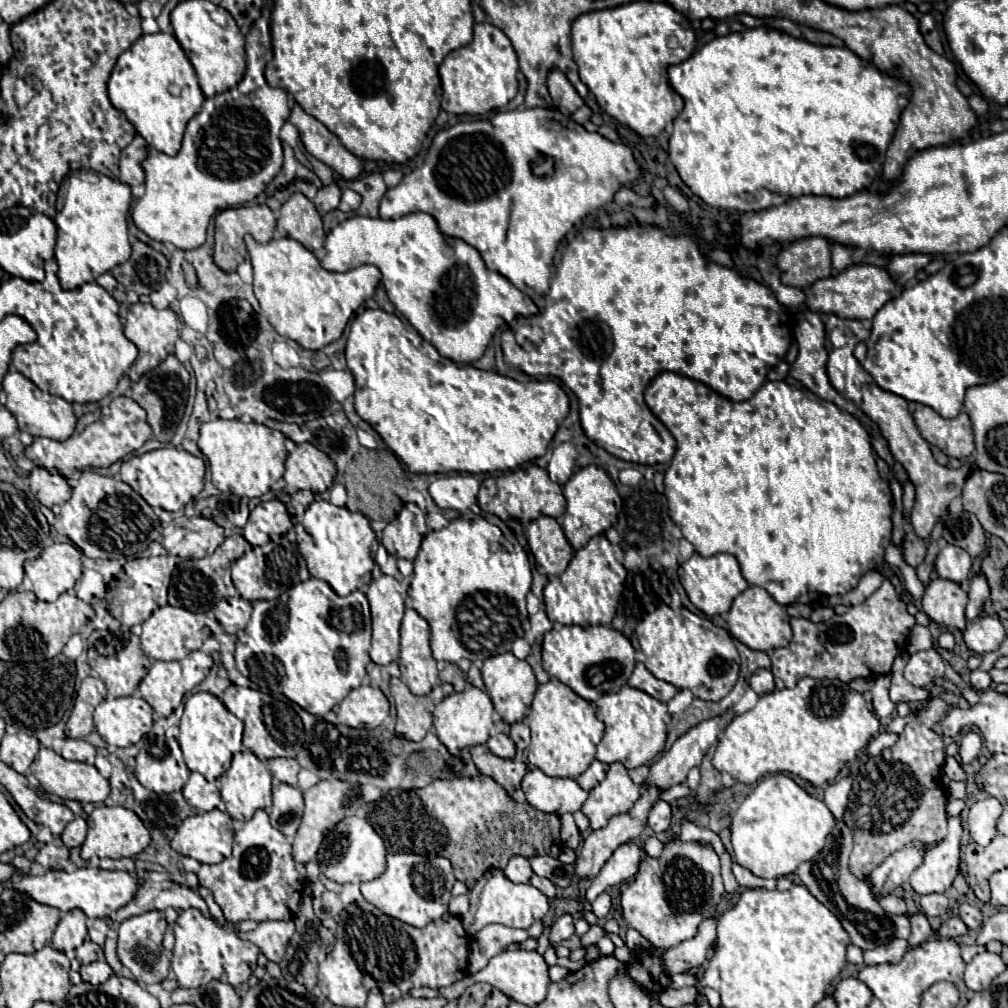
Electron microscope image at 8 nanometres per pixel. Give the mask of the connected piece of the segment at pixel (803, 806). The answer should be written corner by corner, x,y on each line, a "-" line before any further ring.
785,774
767,776
741,802
731,820
735,862
759,878
789,876
801,862
815,858
823,850
833,826
833,814
821,800
809,796

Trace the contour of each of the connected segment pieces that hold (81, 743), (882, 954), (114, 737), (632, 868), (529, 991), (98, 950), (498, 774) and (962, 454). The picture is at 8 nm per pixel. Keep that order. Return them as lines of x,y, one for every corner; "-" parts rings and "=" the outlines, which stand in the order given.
67,738
65,746
61,750
61,756
65,760
79,760
79,762
93,764
93,760
95,760
95,748
89,742
85,742
85,740
=
891,940
885,946
863,952
865,964
899,964
899,960
903,960
907,948
909,948
907,940
=
105,694
105,700
95,708
95,728
99,732
99,736
107,742
107,744
113,744
113,746
119,746
119,748
125,748
125,746
133,746
137,744
153,726
153,708
139,696
127,696
127,698
106,698
108,696
=
635,842
621,844
613,856
607,860
607,864
601,868
601,872
591,880
591,886
587,888
585,900
593,902
601,892
605,892
609,886
623,884
629,878
635,876
641,864
641,848
=
503,950
497,956
493,956
489,960
489,964
477,972
477,982
487,982
495,988
499,988
507,998
527,1004
527,1006
535,1006
539,1002
545,1000
547,994
547,986
549,986
549,974
547,974
549,966
545,964
543,956
539,956
535,950
533,952
525,952
525,950
=
89,938
77,948
77,960
81,962
81,964
91,964
91,962
95,962
95,960
105,960
103,958
103,948
101,946
97,946
95,942
91,942
=
473,746
471,748
471,756
475,766
481,770
481,774
491,776
495,782
499,782
509,794
513,794
513,790
521,788
521,780
527,772
525,762
517,762
517,760
507,760
507,758
499,758
495,754
491,754
491,750
487,746
=
919,406
913,418
921,436
931,446
937,446
941,452
945,452
947,456
965,460
975,450
971,420
965,412
961,412
957,418
947,420
947,418
941,418
933,408

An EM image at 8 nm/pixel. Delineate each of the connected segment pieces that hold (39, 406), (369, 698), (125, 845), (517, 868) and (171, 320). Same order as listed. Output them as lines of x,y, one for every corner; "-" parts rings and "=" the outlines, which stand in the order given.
17,370
7,372
7,376
3,380
3,392
7,396
5,406
17,418
19,430
29,432
31,436
47,436
51,440
67,440
73,434
75,424
77,424
77,416
73,414
73,406
69,402
65,402
63,398
59,398
59,396
51,396
51,394
39,390
21,372
17,372
=
359,686
339,704
337,716
341,724
353,728
377,728
389,716
389,700
375,686
=
97,806
89,816
87,816
87,838
81,846
81,858
91,860
93,856
97,858
133,858
141,850
147,848
151,842
149,830
143,826
139,816
133,810
121,808
121,806
=
513,856
505,868
505,876
511,882
529,882
533,870
529,866
529,860
523,856
=
131,304
127,320
125,320
125,336
137,346
139,356
131,366
131,376
141,376
147,370
157,368
169,354
175,352
175,342
179,338
179,318
173,310
157,310
151,304

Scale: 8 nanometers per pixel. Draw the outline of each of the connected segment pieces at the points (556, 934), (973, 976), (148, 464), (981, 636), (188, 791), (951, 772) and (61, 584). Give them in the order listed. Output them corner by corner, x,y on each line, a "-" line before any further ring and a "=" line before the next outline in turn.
569,914
561,916
559,920
555,920
549,928
549,942
551,944
561,944
563,940
567,940
573,934
573,918
=
981,952
977,954
965,968
965,984
975,992
983,992
991,986
991,980
1005,972
1007,964
1001,960
999,954
=
161,448
147,452
143,456
133,456
121,464
121,480
127,482
135,492
143,496
143,500
153,508
163,508
167,512
181,510
187,502
191,502
203,490
205,464
201,458
177,448
=
979,616
977,620
967,624
963,638
969,650
983,656
987,652
997,650
1001,642
1007,638
1007,634
997,616
=
191,772
189,782
183,786
183,796
187,804
197,812
215,810
221,802
219,790
211,782
207,782
199,772
=
951,756
946,758
943,771
951,780
954,781
964,781
966,778
962,764
=
55,542
41,556
25,562
25,574
33,582
33,592
39,600
55,602
59,594
73,590
81,578
81,552
73,544

